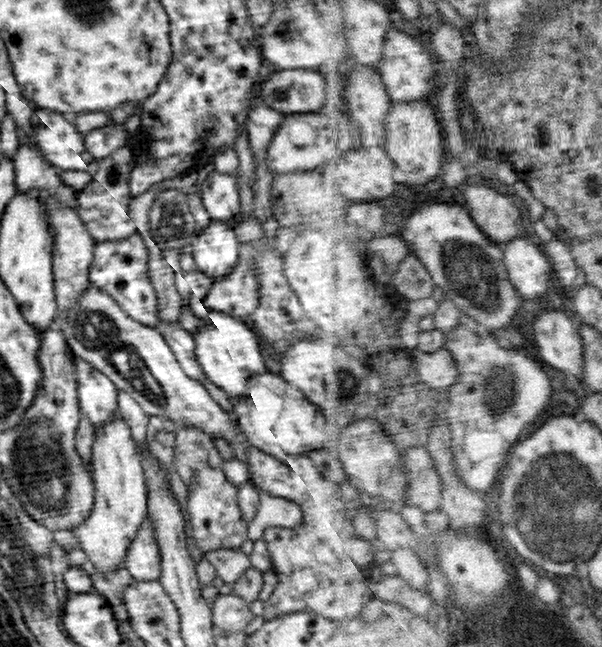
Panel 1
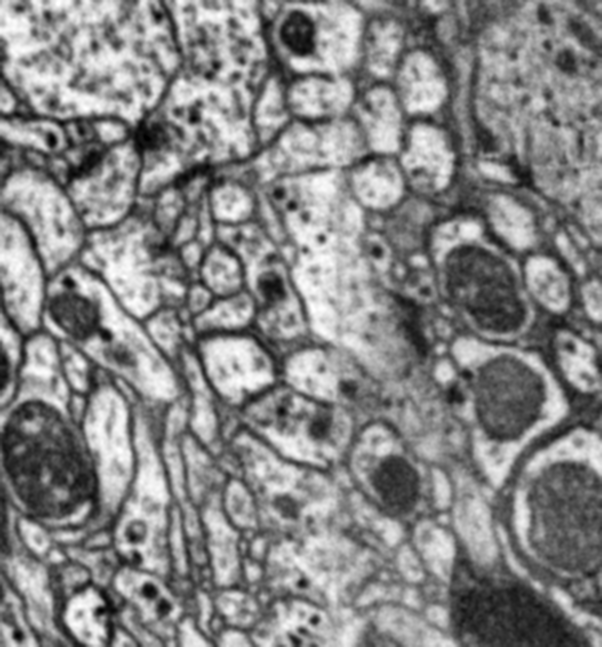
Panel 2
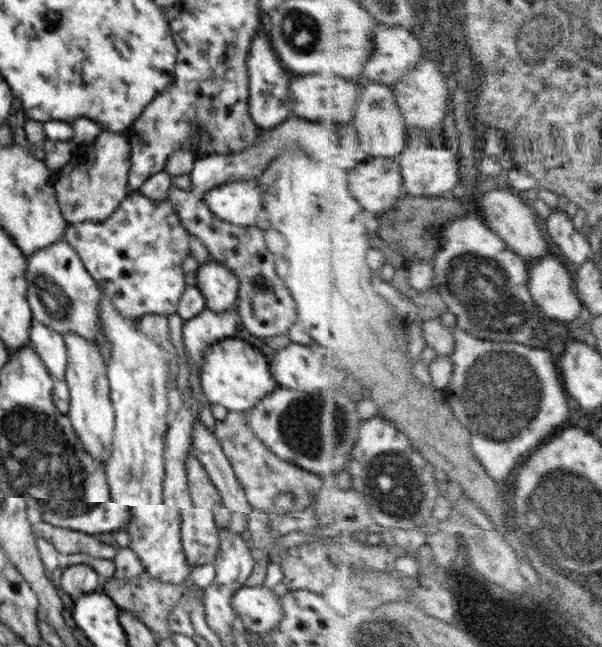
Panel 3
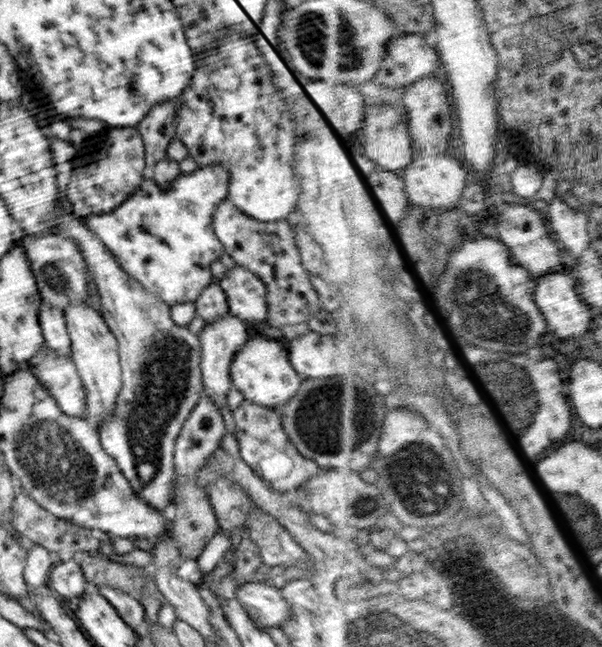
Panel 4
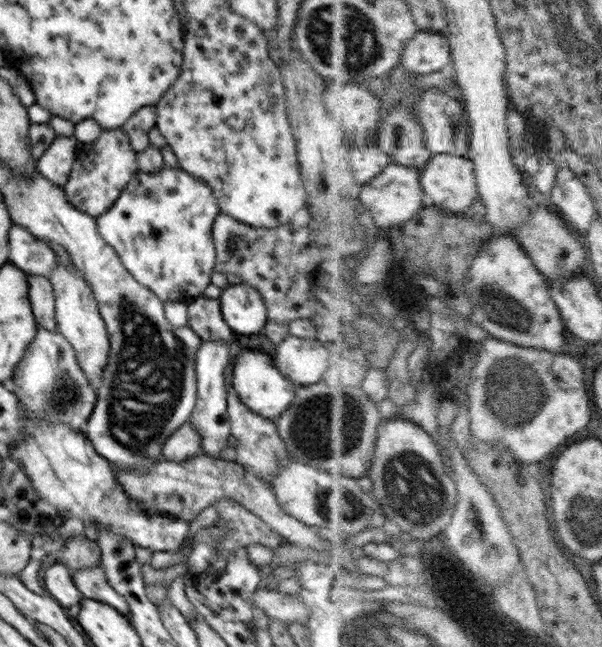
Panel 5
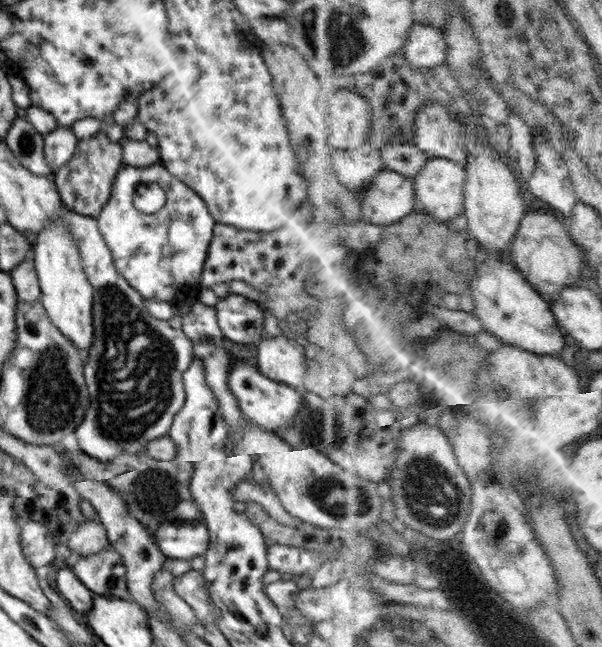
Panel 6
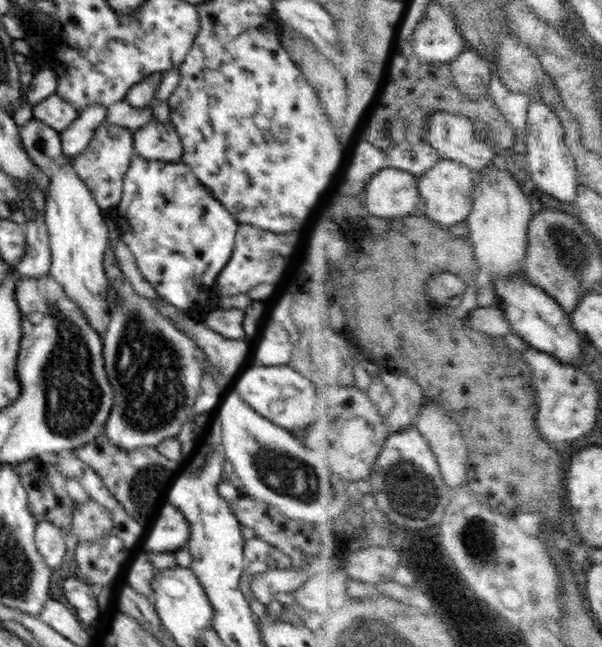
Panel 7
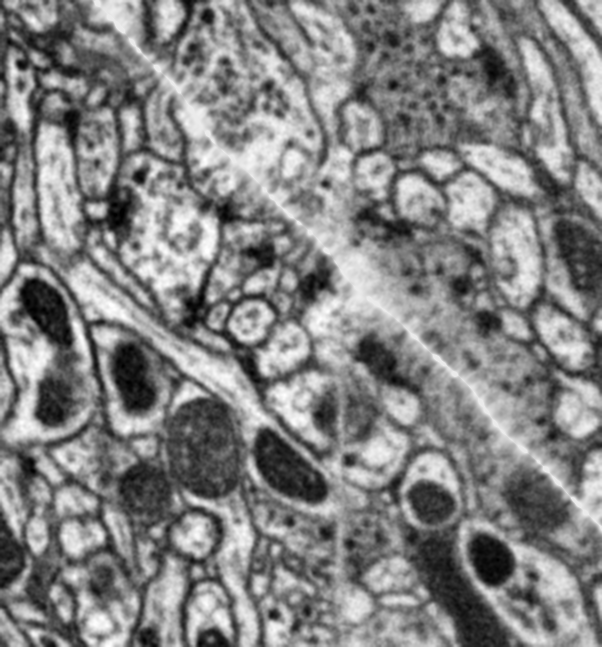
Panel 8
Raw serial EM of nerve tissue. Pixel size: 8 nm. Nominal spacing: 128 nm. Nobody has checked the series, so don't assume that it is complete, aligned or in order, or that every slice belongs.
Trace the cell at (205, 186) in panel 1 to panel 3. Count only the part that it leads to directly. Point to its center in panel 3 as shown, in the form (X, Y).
(239, 203)

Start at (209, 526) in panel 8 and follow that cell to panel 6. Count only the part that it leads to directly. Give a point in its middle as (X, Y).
(185, 541)

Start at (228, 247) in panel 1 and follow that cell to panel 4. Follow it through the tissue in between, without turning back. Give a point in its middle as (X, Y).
(247, 295)

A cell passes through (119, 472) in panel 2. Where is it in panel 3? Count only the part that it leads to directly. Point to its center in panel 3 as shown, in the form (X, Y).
(93, 419)

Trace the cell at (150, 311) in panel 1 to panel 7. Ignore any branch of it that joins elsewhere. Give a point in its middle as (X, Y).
(180, 234)

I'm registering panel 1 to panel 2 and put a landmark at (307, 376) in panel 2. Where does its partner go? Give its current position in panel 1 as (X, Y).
(301, 369)

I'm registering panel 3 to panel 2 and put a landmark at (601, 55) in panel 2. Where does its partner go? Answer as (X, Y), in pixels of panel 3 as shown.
(592, 55)

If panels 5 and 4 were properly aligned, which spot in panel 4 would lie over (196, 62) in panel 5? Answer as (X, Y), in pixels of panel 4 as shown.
(201, 59)

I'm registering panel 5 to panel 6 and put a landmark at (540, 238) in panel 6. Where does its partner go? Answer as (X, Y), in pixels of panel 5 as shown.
(554, 240)

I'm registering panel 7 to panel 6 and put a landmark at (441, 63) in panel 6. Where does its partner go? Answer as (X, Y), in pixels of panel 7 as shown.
(442, 59)

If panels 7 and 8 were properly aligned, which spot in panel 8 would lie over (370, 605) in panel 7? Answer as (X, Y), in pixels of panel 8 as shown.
(385, 614)

